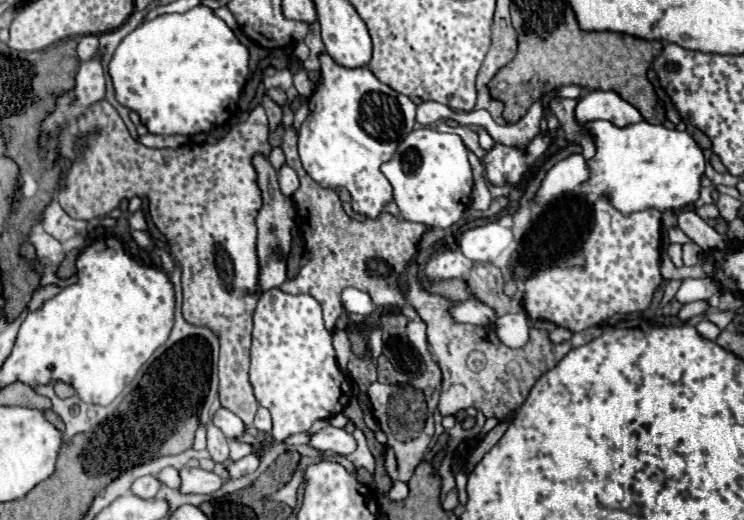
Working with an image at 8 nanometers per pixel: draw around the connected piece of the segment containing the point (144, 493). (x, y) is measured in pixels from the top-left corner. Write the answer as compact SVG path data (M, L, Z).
M142 476L138 480L134 480L132 484L132 494L144 498L144 500L152 500L156 496L160 488L160 482L154 478L154 476Z

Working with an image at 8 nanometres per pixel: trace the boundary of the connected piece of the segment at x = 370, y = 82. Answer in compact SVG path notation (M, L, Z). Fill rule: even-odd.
M320 52L320 84L316 86L314 94L308 98L310 114L302 122L300 136L298 136L298 152L304 170L326 188L346 188L352 196L352 210L364 218L378 220L388 202L392 202L392 186L388 184L386 176L380 172L380 164L392 160L392 152L396 150L392 144L398 144L402 136L416 124L416 106L404 94L398 94L388 84L382 84L368 66L364 68L344 68L336 64L330 54Z

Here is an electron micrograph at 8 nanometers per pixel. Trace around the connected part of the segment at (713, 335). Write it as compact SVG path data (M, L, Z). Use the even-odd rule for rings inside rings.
M706 320L696 324L696 332L698 332L702 338L706 338L706 340L716 340L718 334L720 334L718 326L714 326L712 322L706 322Z

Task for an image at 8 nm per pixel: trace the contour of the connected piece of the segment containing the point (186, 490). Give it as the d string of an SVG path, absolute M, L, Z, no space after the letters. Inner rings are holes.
M186 466L180 470L180 480L180 494L212 494L224 484L224 480L214 472Z

